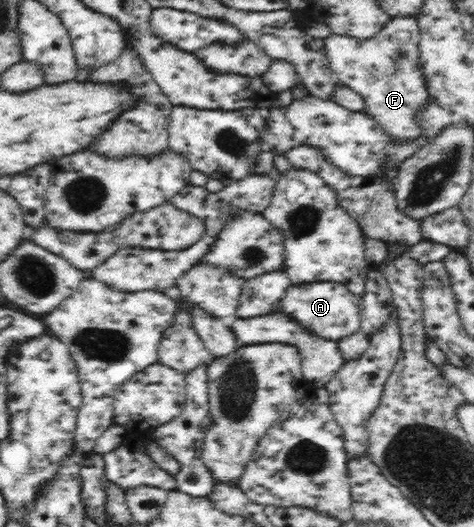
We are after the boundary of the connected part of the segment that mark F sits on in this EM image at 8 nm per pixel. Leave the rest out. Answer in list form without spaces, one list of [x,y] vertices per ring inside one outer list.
[[[416,16],[391,17],[370,39],[359,40],[331,33],[323,40],[336,85],[348,86],[358,92],[366,104],[364,113],[372,116],[392,138],[422,141],[423,131],[417,120],[417,111],[429,105],[429,93],[420,69]]]

